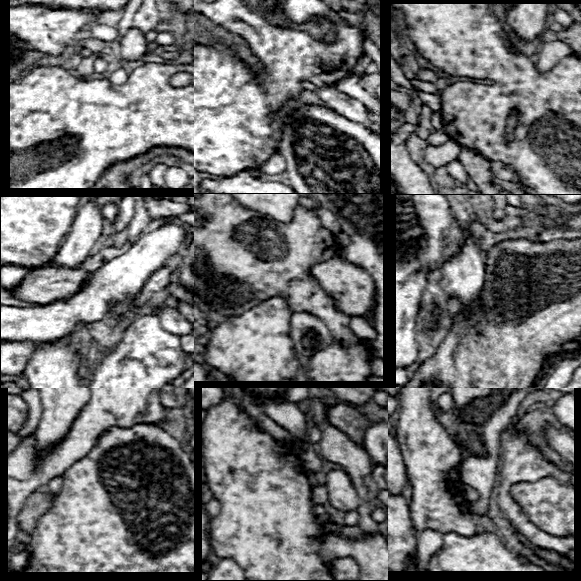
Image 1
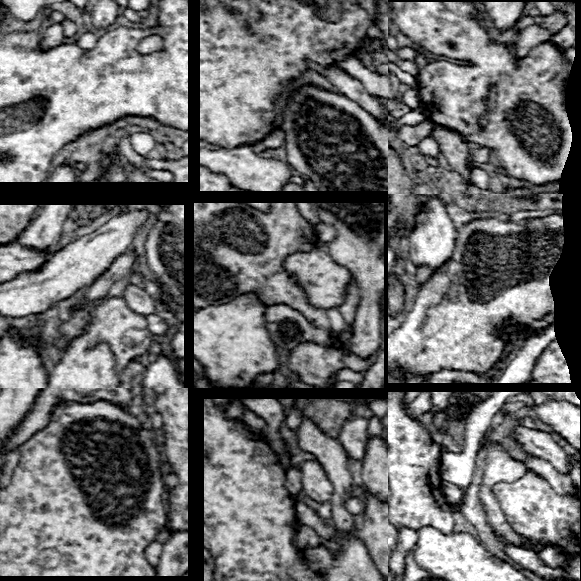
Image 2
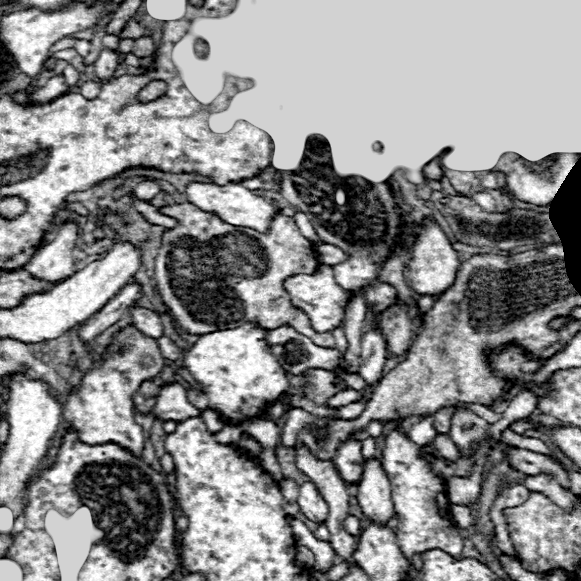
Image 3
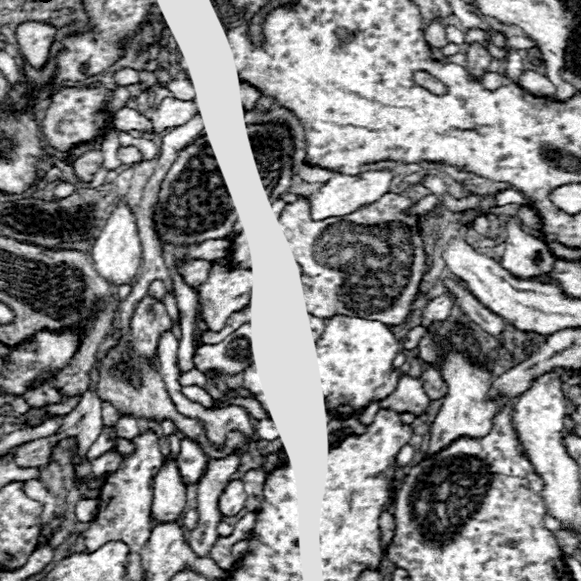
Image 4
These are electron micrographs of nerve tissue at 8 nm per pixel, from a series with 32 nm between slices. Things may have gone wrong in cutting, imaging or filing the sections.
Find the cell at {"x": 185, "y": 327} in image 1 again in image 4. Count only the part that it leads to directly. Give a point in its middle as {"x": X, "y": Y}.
{"x": 441, "y": 307}

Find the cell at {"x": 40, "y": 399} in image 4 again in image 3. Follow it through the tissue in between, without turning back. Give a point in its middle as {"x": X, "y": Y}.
{"x": 525, "y": 405}

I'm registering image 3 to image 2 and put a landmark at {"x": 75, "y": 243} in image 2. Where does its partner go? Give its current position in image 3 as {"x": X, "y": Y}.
{"x": 86, "y": 268}

